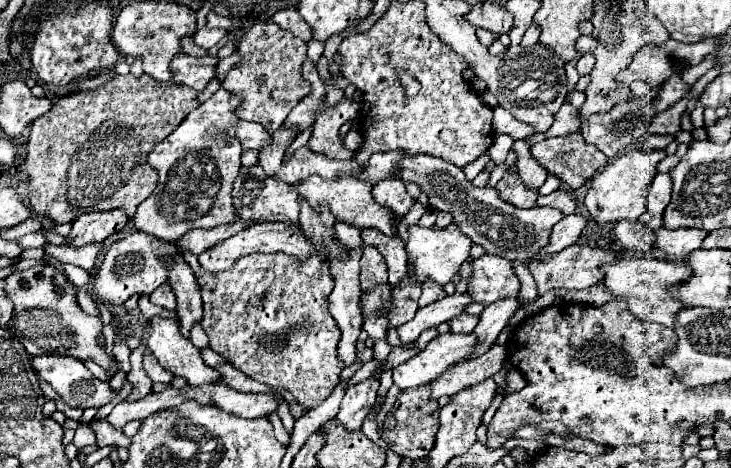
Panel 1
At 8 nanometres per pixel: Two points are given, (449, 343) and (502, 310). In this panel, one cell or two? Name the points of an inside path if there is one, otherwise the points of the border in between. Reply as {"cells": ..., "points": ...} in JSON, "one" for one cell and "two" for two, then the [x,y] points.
{"cells":"two","points":[[470,358],[472,348],[474,347],[476,341],[476,337],[473,335],[473,333]]}

